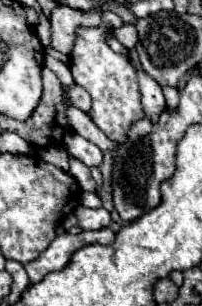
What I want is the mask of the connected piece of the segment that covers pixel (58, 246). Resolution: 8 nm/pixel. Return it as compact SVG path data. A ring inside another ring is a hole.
M102 229L102 231L82 231L78 235L70 235L70 233L62 233L54 239L54 243L50 243L50 247L36 259L24 265L30 283L40 283L50 271L62 271L72 255L92 243L102 243L108 245L114 241L114 231L112 229Z

